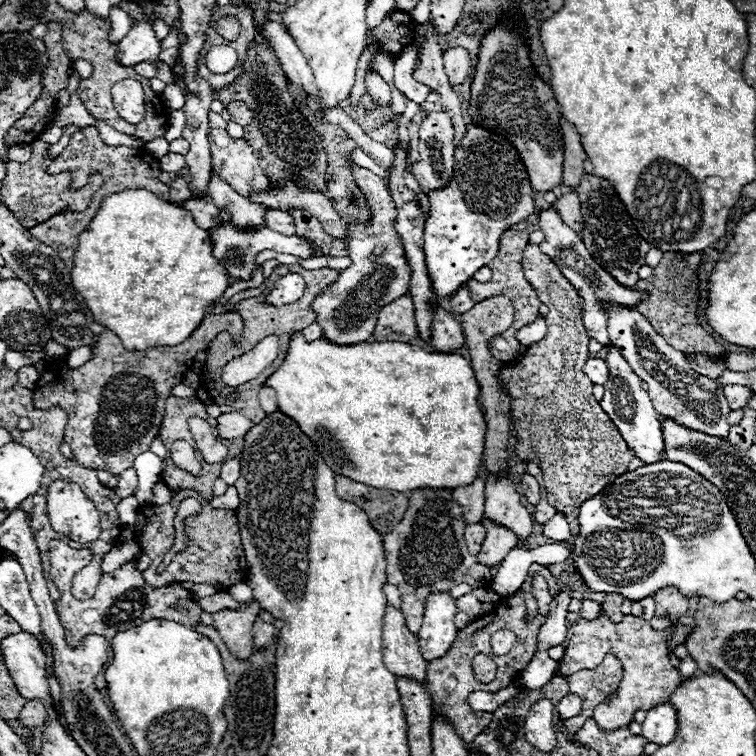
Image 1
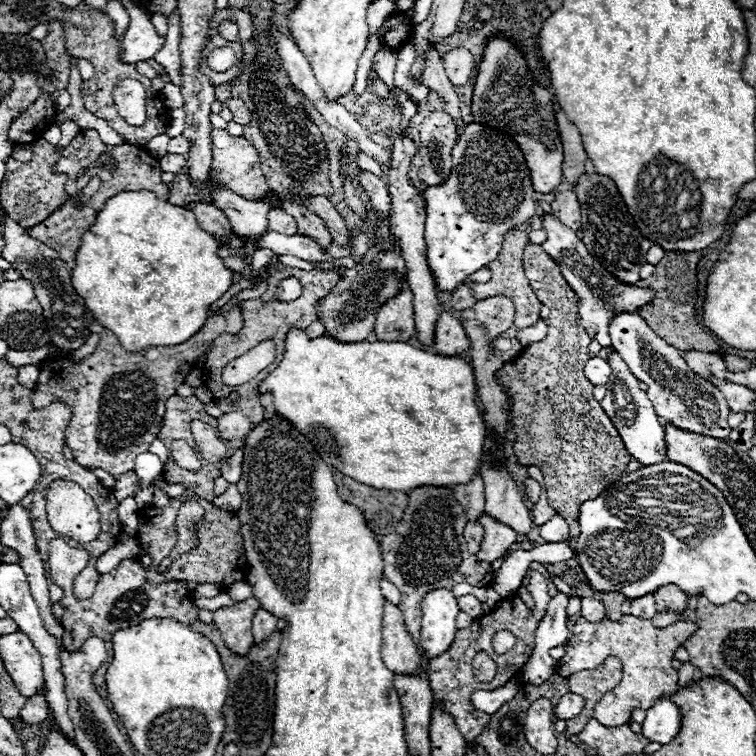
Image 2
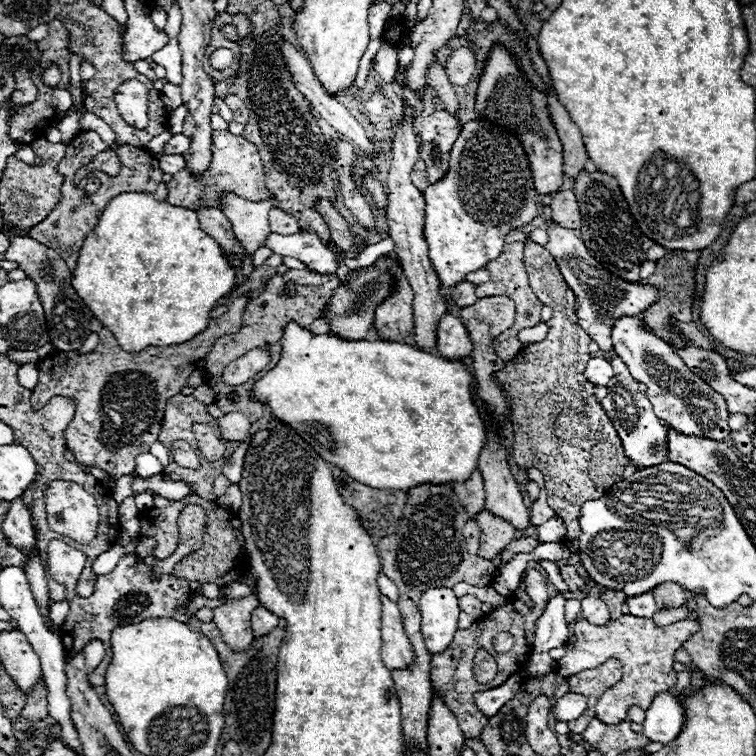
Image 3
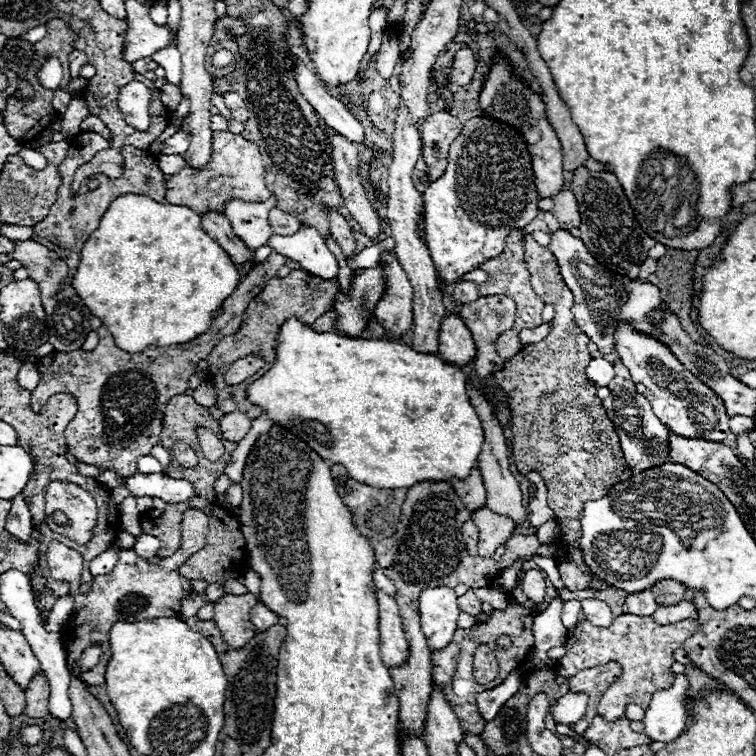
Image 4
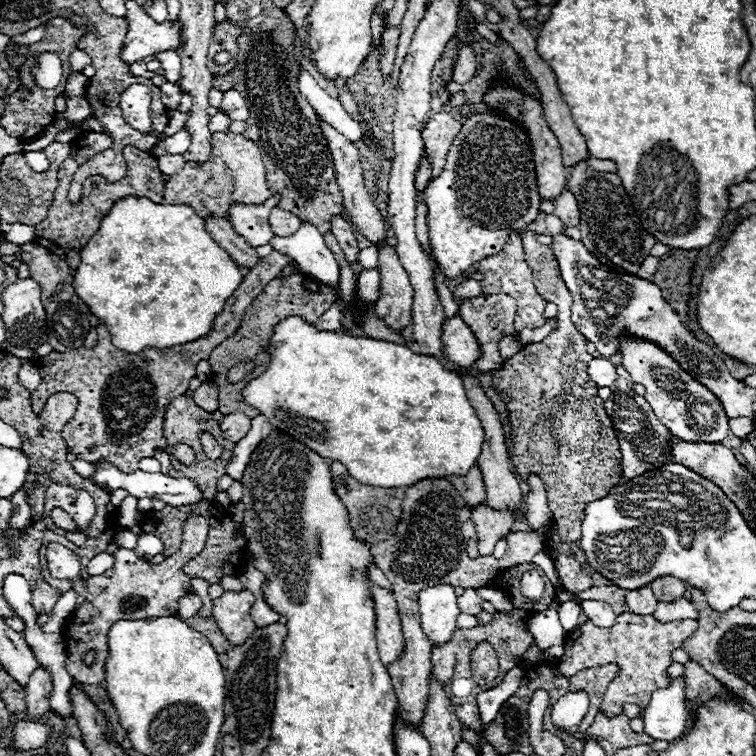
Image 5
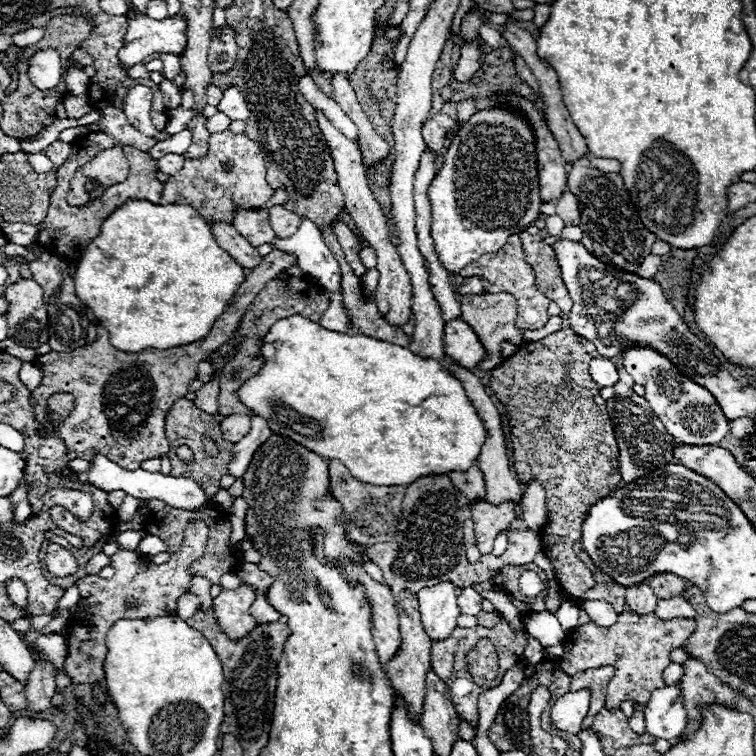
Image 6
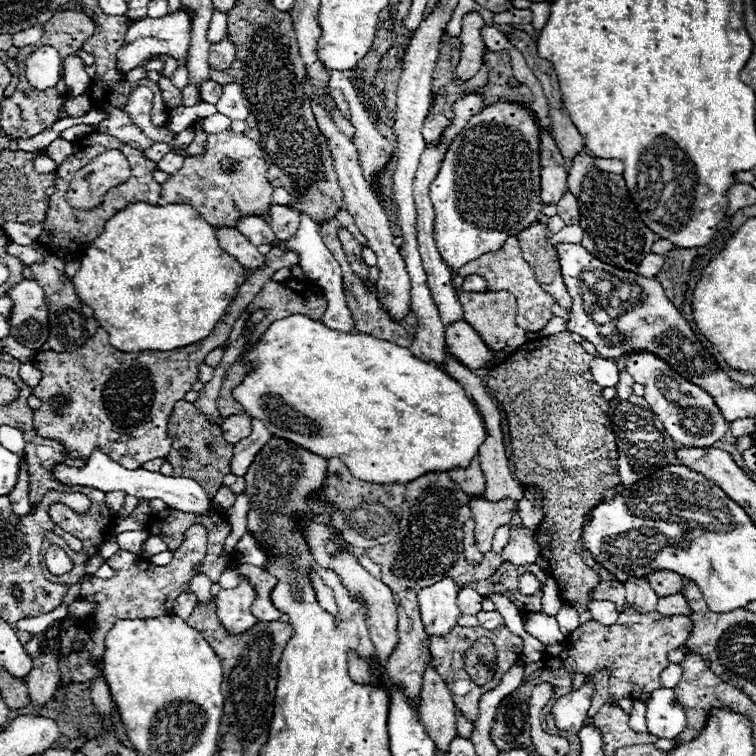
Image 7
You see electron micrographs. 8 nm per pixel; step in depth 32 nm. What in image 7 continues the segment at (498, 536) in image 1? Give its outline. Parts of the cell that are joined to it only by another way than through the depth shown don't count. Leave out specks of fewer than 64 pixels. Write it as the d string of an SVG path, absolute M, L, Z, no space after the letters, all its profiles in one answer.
M474 496L470 498L470 510L472 510L472 520L476 522L476 546L480 552L486 554L492 550L494 532L502 524L508 524L510 518L514 516L516 502L512 498L490 502L482 496Z

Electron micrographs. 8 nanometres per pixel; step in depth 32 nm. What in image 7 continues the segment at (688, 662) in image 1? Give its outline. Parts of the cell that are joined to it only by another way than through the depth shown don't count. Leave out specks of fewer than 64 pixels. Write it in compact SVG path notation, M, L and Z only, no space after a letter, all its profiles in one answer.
M658 688L646 700L648 732L672 740L686 730L686 710L676 702L672 688Z

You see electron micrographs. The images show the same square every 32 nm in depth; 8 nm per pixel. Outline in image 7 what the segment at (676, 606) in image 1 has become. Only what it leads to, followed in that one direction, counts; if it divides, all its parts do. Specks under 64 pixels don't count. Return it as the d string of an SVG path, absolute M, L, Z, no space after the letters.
M654 570L646 578L648 578L650 586L658 592L660 598L670 596L674 592L682 592L682 586L684 586L684 578L670 570Z

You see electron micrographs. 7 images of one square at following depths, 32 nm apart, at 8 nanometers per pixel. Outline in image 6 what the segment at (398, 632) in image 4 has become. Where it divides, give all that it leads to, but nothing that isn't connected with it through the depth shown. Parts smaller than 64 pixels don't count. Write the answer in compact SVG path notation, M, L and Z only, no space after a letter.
M346 562L340 572L346 578L346 582L360 584L364 588L366 598L370 600L370 610L372 610L372 620L370 620L372 640L376 644L380 662L386 664L400 648L398 608L396 608L394 596L388 586L376 582L368 572L364 572L360 566L354 566L352 562Z

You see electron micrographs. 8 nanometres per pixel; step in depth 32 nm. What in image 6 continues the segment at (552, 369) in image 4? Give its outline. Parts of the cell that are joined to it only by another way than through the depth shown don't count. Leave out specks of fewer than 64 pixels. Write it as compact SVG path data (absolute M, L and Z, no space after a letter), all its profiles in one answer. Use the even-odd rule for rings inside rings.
M530 226L524 232L520 232L524 260L528 260L528 264L534 268L538 288L562 308L564 316L568 316L568 312L572 308L572 298L560 276L556 252L550 244L544 242L544 238L546 238L546 234L536 226ZM564 318L562 330L546 336L542 342L526 342L514 356L502 360L502 364L488 374L488 386L494 396L508 410L510 436L512 436L512 456L510 462L516 468L516 476L520 482L538 480L546 492L546 510L548 520L540 530L540 542L544 554L550 558L554 566L556 580L560 584L562 594L572 600L580 610L584 610L584 594L586 590L596 586L594 572L584 566L584 562L576 556L574 544L582 536L582 524L586 520L586 512L592 504L606 498L612 488L620 484L618 472L618 444L614 436L612 422L606 412L606 402L600 398L600 386L590 378L588 362L592 356L584 350L584 346L574 338L576 332L570 328Z

